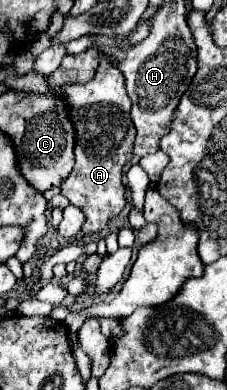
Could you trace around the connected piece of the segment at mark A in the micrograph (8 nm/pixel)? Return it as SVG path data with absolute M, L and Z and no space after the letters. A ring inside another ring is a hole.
M103 61L89 83L65 85L57 91L69 107L71 123L75 123L75 167L67 181L61 185L61 195L65 195L71 205L79 207L85 213L83 231L87 235L97 233L109 225L127 205L125 185L123 185L123 165L133 157L133 121L129 115L131 101L125 91L123 73Z

